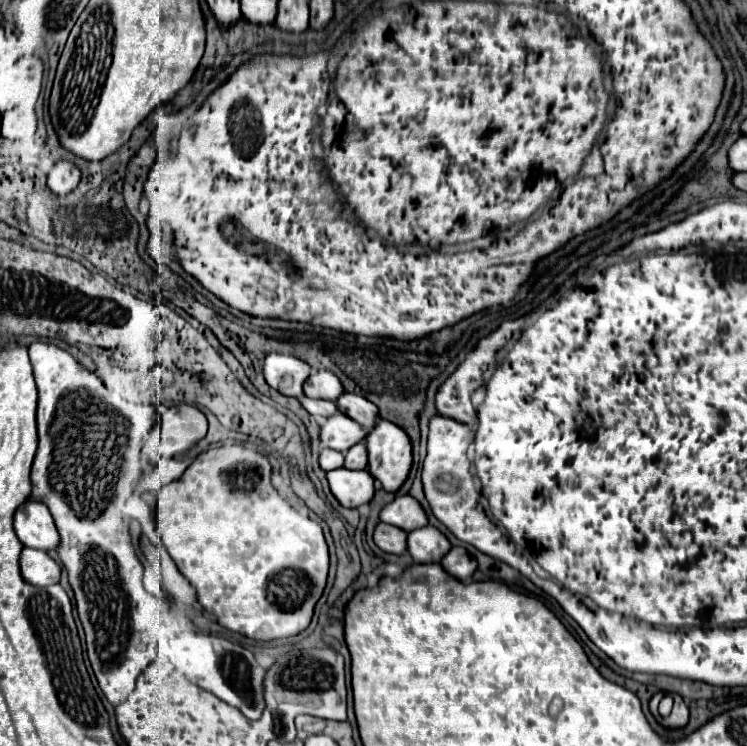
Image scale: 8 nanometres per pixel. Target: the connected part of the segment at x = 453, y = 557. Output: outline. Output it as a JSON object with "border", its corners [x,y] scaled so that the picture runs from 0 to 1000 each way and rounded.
{"border":[[[608,732],[592,751],[594,764],[600,764],[608,775],[613,777],[624,777],[635,769],[635,764],[640,761],[640,753],[624,740],[624,735],[618,732]]]}

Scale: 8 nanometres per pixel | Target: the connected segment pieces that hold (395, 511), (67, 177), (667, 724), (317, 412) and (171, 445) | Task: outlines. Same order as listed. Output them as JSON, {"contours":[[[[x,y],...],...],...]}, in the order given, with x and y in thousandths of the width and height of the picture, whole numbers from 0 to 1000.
{"contours":[[[[533,665],[527,673],[514,678],[514,684],[509,686],[509,697],[517,702],[533,705],[544,713],[573,705],[573,692],[568,681],[552,665]]],[[[80,214],[64,233],[64,252],[72,260],[91,260],[107,244],[107,228],[94,214]]],[[[905,930],[902,933],[902,949],[900,949],[900,957],[894,962],[884,962],[881,960],[881,971],[889,973],[889,976],[897,976],[897,979],[905,979],[905,976],[916,976],[921,971],[921,946],[916,944],[916,938]]],[[[402,534],[404,544],[426,563],[426,566],[434,566],[436,560],[447,558],[452,552],[452,542],[450,539],[442,539],[442,536],[418,536],[418,534]]],[[[238,542],[217,555],[214,571],[217,571],[214,598],[195,601],[193,595],[193,609],[201,619],[206,619],[212,611],[236,611],[249,606],[260,595],[260,590],[276,584],[278,563],[262,544]]]]}

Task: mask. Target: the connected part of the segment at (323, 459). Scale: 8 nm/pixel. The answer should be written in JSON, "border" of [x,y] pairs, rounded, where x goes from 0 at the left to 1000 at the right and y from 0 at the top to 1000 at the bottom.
{"border":[[[434,601],[431,609],[428,609],[428,625],[431,625],[434,630],[450,630],[450,627],[458,627],[458,625],[461,625],[461,609],[452,606],[452,603]]]}

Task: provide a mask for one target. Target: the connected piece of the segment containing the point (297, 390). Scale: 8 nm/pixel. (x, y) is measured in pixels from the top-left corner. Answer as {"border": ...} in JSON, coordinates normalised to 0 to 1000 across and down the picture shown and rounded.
{"border":[[[359,475],[353,485],[353,507],[356,512],[380,531],[402,534],[404,515],[415,504],[415,491],[399,480],[383,475]]]}

